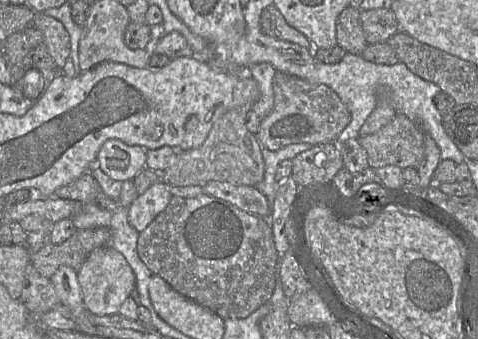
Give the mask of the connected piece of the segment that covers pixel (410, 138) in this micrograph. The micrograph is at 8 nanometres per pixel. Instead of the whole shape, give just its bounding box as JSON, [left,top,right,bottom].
[357,114,424,169]

